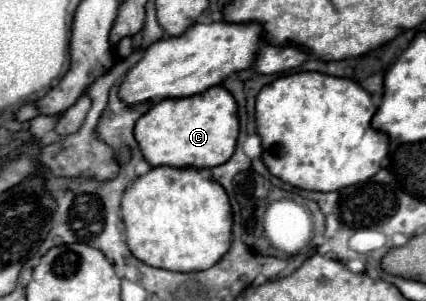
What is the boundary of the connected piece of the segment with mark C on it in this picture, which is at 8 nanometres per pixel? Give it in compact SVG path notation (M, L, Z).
M213 86L189 98L165 98L135 124L135 140L151 166L213 168L225 164L235 150L237 136L237 104L223 86Z

